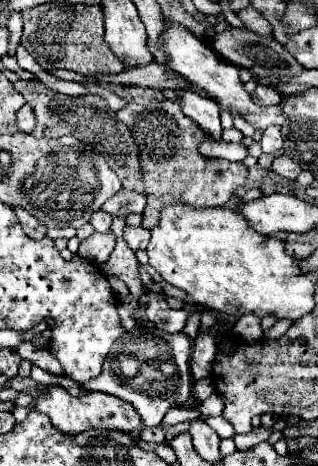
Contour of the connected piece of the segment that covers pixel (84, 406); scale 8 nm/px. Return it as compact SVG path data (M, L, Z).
M47 387L47 393L39 395L35 409L45 413L51 419L51 423L55 425L55 429L65 433L65 435L79 435L79 433L89 431L89 429L107 429L107 431L131 433L133 429L137 429L141 425L139 413L129 403L121 401L119 397L113 397L107 393L95 393L95 391L81 395L81 397L73 397L61 387Z

